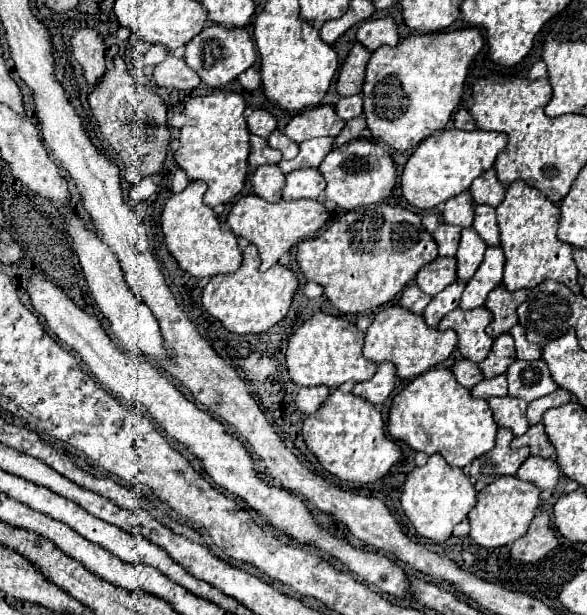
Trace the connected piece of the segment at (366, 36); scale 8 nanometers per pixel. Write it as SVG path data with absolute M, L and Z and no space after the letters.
M393 18L363 22L357 30L357 42L363 44L369 52L375 52L379 46L397 46L399 34Z

